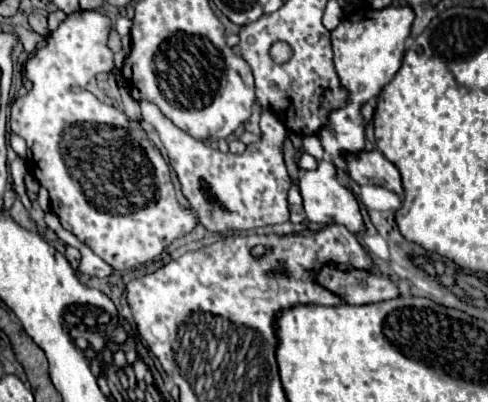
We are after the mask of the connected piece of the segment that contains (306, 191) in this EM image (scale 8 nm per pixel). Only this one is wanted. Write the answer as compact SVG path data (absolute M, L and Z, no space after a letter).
M316 135L303 137L303 148L317 160L318 166L315 170L307 170L305 174L299 176L299 186L301 186L301 196L303 196L303 206L307 212L307 218L315 224L341 224L349 232L361 232L363 230L363 218L359 214L357 200L351 190L347 190L337 178L335 178L335 168L329 162L323 162L323 147Z

